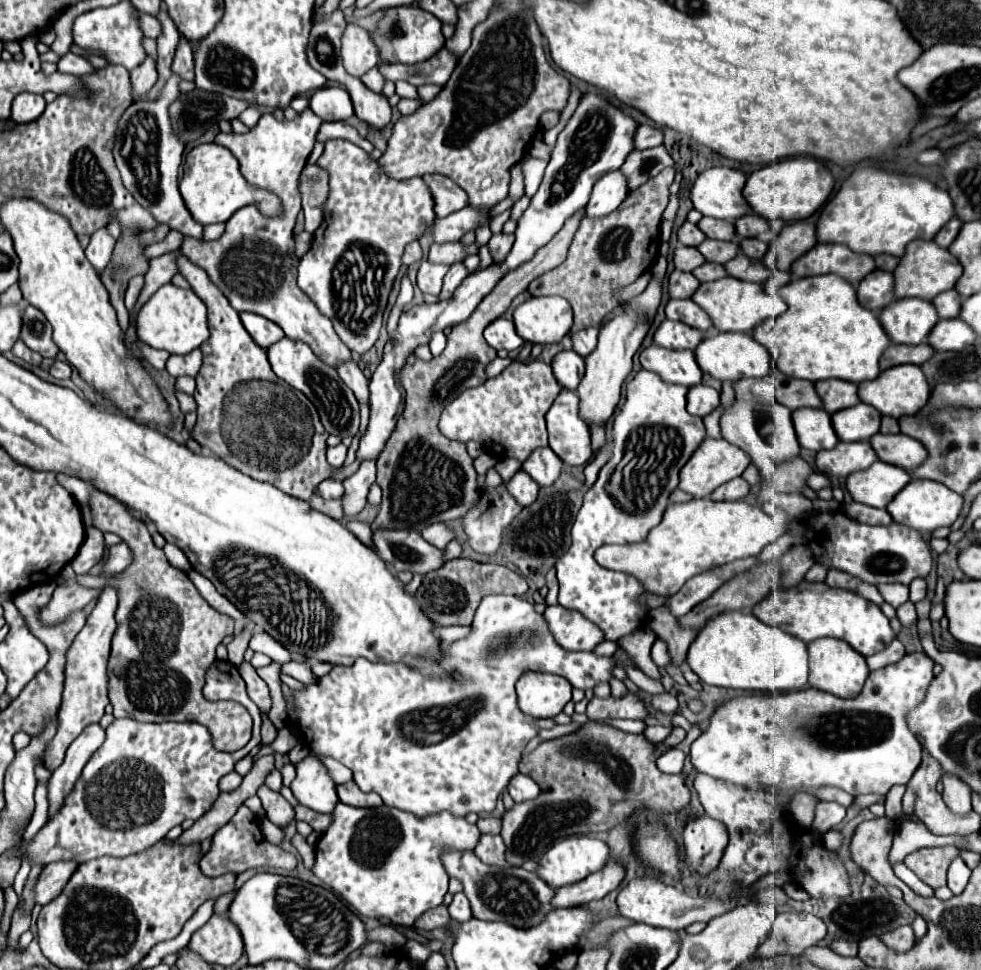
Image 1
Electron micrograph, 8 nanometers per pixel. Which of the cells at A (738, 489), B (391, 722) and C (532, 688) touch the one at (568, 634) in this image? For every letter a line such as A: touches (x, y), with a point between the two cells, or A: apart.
A: apart
B: touches (558, 643)
C: apart

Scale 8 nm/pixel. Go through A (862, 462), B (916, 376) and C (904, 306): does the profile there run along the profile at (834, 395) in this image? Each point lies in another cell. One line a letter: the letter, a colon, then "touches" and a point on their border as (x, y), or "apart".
A: apart
B: touches (858, 394)
C: apart

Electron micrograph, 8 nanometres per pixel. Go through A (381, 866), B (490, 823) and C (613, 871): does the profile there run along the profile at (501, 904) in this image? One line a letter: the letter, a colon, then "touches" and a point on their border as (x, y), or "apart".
A: touches (451, 848)
B: apart
C: touches (550, 900)

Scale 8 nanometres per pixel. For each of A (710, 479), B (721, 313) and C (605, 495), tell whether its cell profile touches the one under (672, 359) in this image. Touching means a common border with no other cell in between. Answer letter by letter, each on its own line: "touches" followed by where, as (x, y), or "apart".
A: apart
B: apart
C: touches (663, 378)

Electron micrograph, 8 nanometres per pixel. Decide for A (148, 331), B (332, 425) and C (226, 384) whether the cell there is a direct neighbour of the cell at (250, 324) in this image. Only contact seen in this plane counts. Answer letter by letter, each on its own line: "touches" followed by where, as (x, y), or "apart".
A: apart
B: touches (275, 341)
C: touches (249, 333)

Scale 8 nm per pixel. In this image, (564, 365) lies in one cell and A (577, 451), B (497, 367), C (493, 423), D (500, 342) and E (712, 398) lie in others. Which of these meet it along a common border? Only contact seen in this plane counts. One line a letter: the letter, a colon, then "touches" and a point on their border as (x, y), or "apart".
A: touches (569, 389)
B: apart
C: touches (555, 377)
D: apart
E: apart

